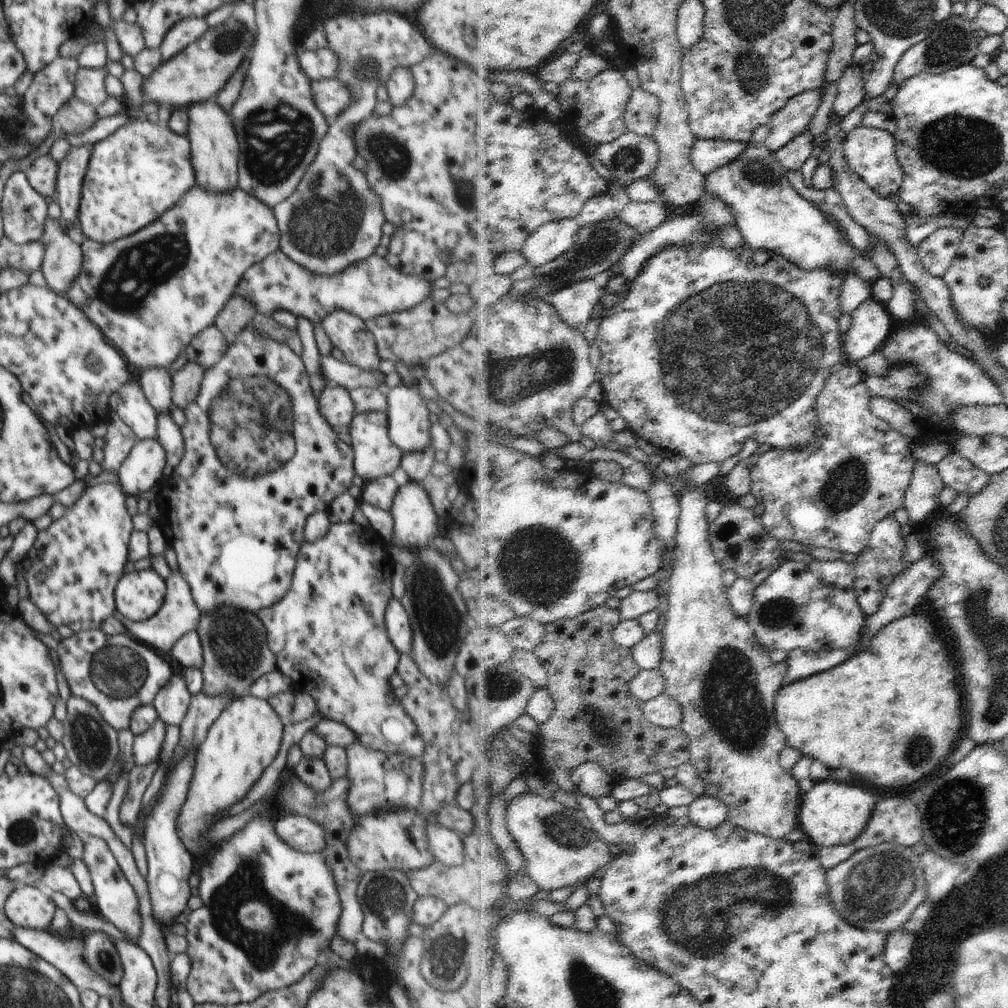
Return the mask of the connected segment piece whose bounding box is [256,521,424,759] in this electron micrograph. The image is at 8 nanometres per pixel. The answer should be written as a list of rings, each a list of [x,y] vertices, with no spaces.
[[[354,521],[331,524],[324,537],[312,543],[304,541],[300,546],[292,576],[291,588],[285,593],[285,596],[273,606],[262,608],[256,614],[258,619],[264,624],[265,631],[267,632],[267,644],[272,654],[274,654],[275,660],[278,662],[278,669],[291,678],[291,681],[295,683],[295,690],[310,694],[314,698],[319,713],[324,718],[344,724],[357,735],[357,741],[364,747],[386,753],[402,754],[410,759],[414,759],[423,756],[424,742],[419,736],[414,722],[404,711],[399,699],[395,697],[389,685],[389,679],[396,671],[400,654],[388,637],[384,621],[385,609],[393,597],[391,581],[395,562],[388,552],[390,546],[390,542],[384,541],[370,526],[363,527]]]

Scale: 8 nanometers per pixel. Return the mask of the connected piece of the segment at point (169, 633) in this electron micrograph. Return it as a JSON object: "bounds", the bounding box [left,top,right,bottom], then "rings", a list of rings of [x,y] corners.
{"bounds":[119,571,201,652],"rings":[[[172,571],[170,576],[165,579],[165,596],[162,607],[155,616],[148,618],[146,621],[130,621],[119,617],[119,622],[125,627],[127,634],[135,638],[140,643],[151,647],[156,652],[171,652],[174,644],[189,631],[197,631],[201,611],[194,603],[190,586],[179,572]]]}

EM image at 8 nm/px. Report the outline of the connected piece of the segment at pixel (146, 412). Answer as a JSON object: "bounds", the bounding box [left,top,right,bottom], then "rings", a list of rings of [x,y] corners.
{"bounds":[116,376,157,441],"rings":[[[131,376],[119,391],[120,402],[116,413],[127,424],[138,441],[157,438],[157,412],[144,396],[139,380]]]}

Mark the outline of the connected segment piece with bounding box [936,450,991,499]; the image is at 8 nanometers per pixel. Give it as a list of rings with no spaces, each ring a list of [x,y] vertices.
[[[954,450],[944,456],[936,468],[945,486],[952,487],[958,493],[967,494],[970,499],[988,486],[991,477]]]

